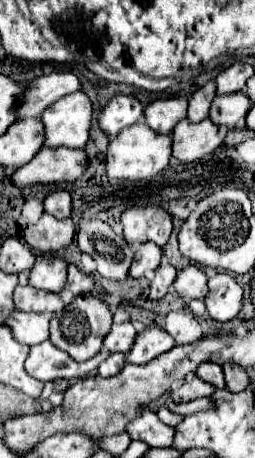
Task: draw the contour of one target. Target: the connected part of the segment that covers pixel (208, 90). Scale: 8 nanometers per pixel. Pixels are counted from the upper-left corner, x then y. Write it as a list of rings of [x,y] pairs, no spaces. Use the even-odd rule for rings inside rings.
[[[210,80],[208,84],[204,84],[202,88],[198,88],[198,90],[190,96],[190,100],[188,100],[188,116],[186,116],[190,122],[200,122],[200,120],[208,118],[210,102],[212,102],[212,98],[216,96],[214,92],[216,92],[216,86],[214,86],[214,82]]]

